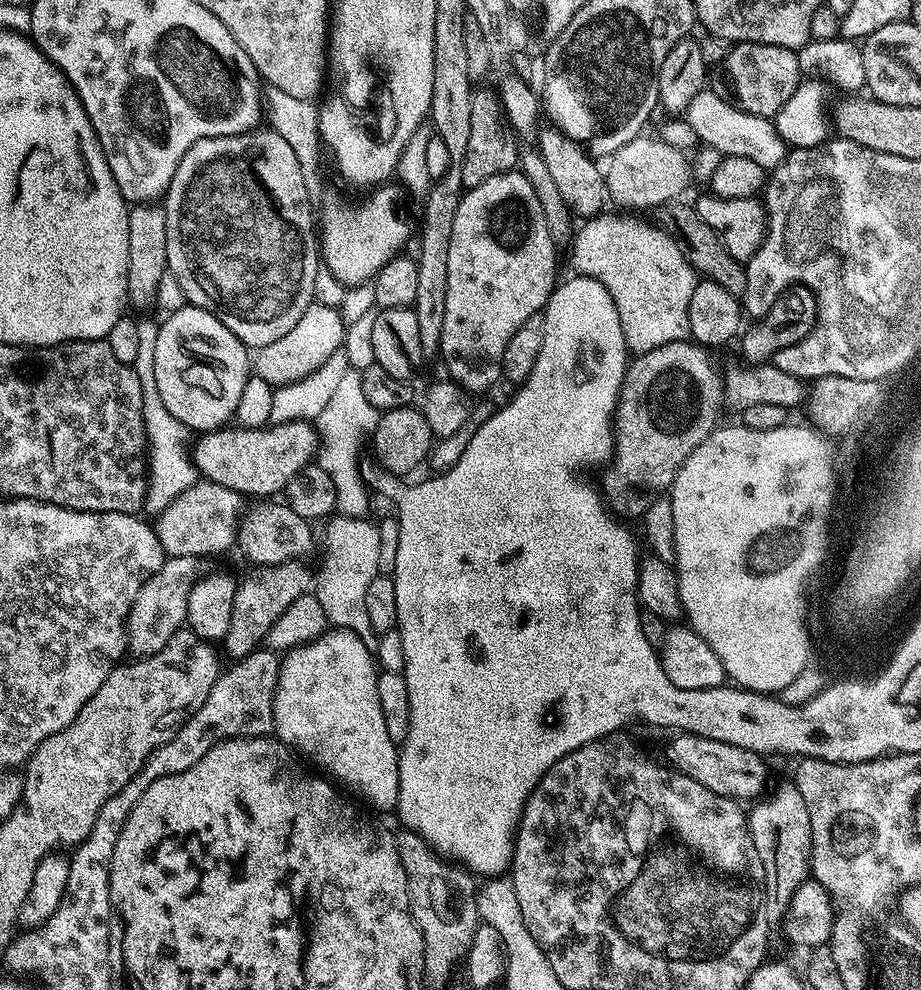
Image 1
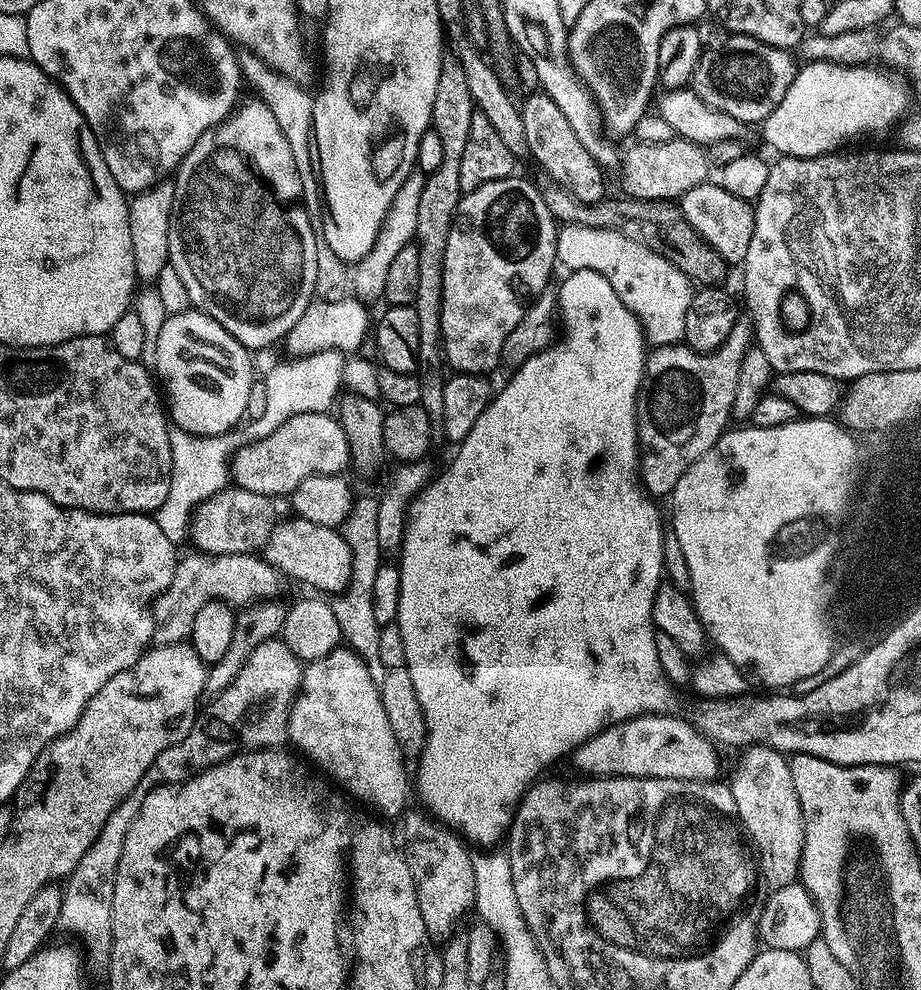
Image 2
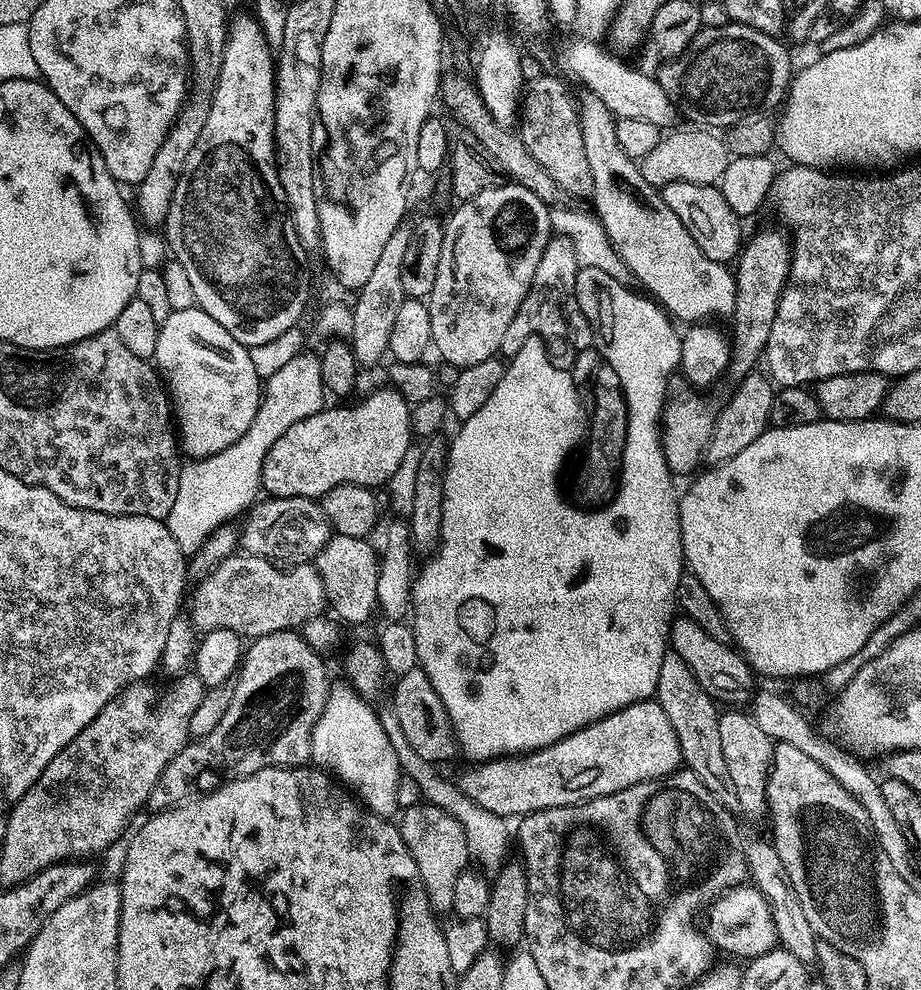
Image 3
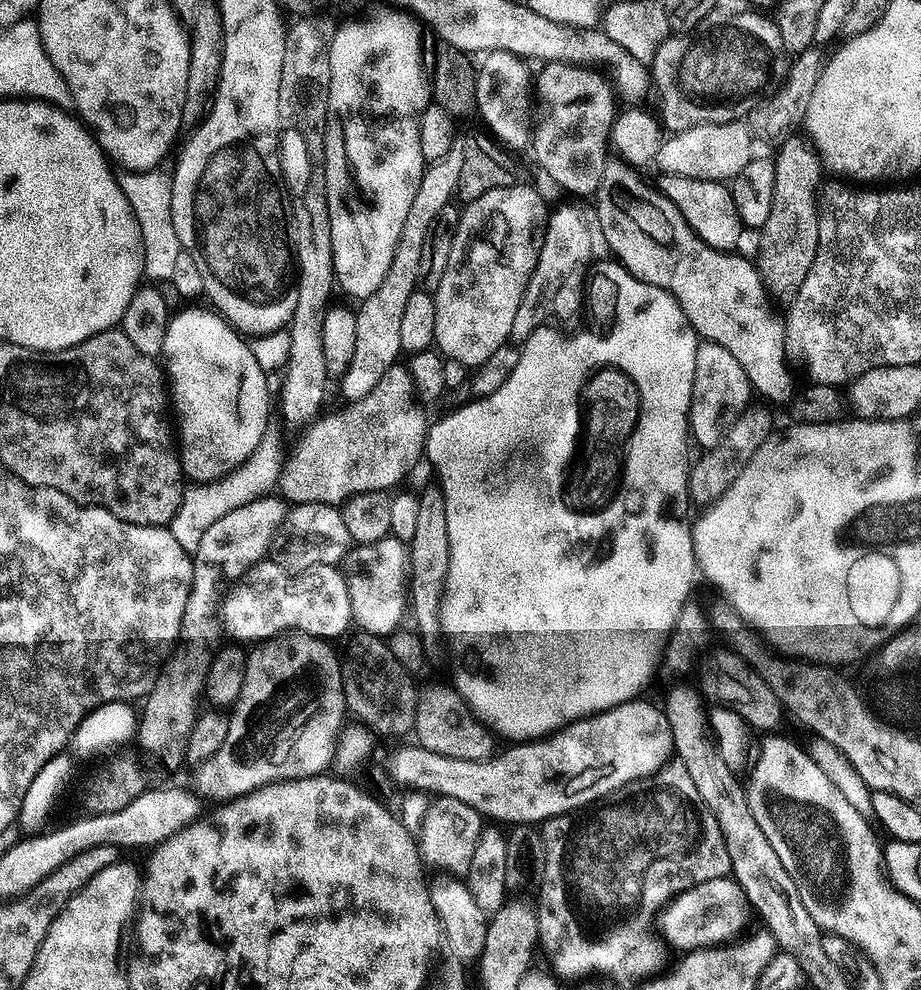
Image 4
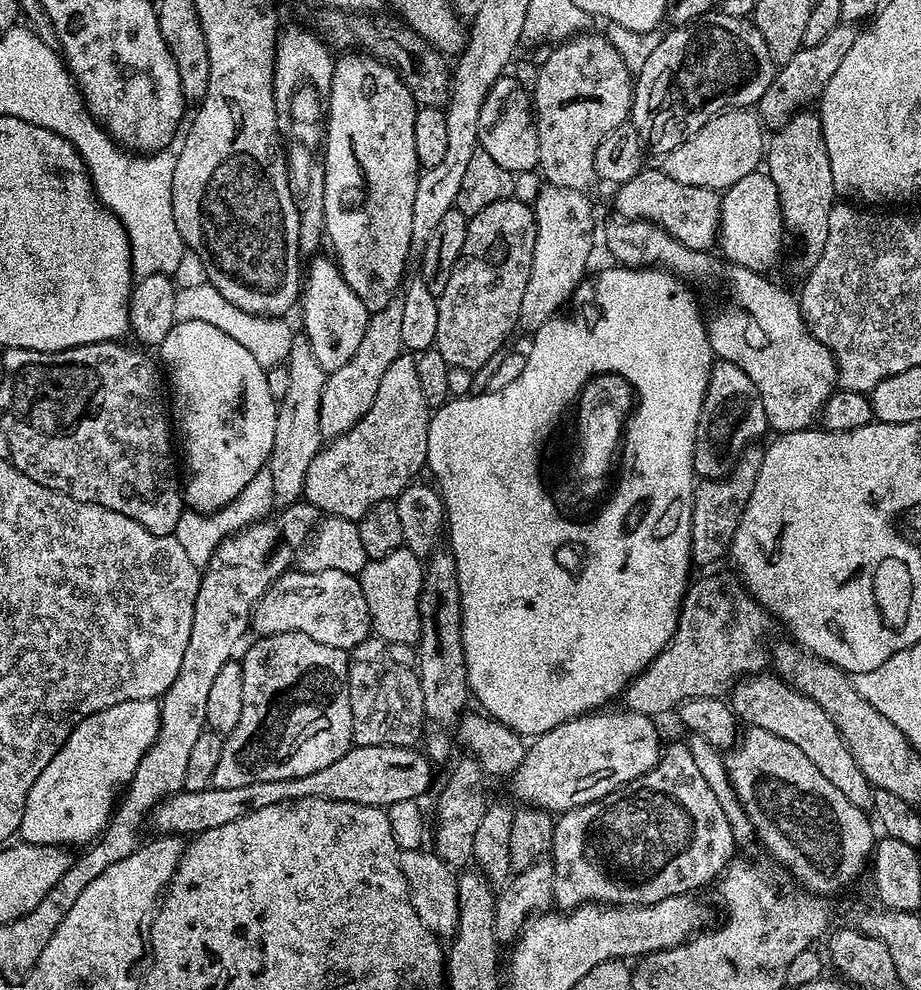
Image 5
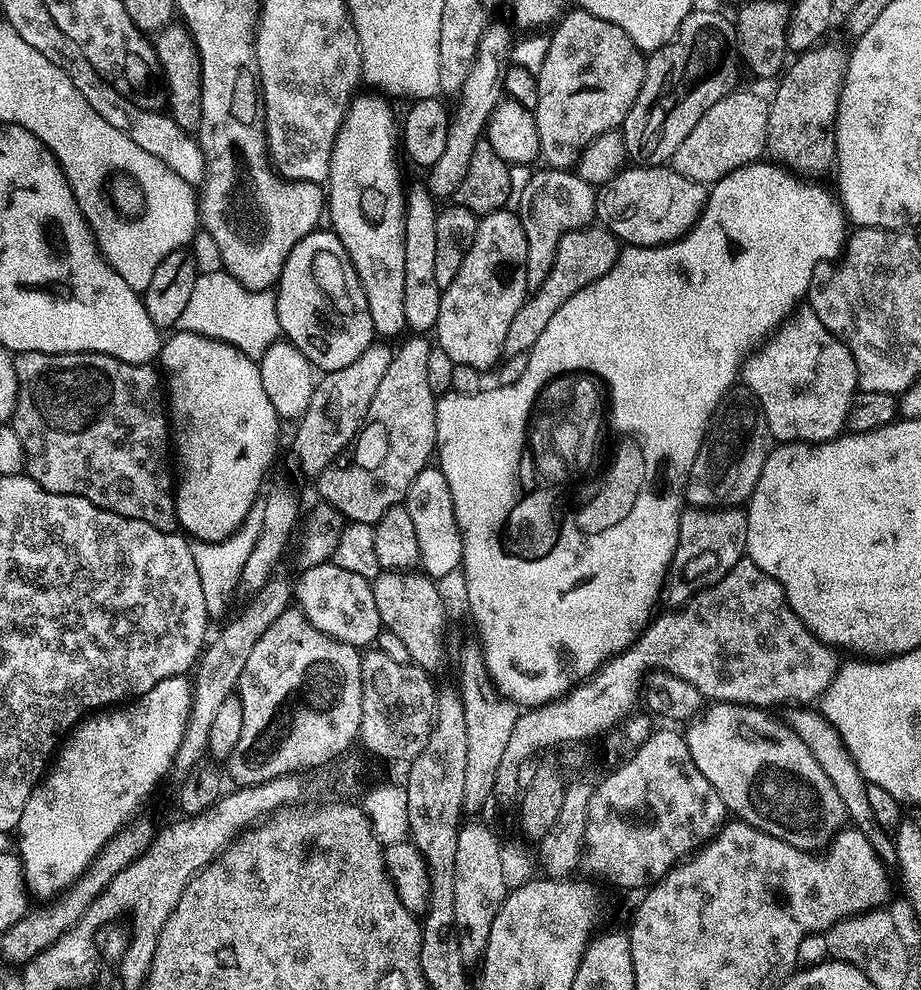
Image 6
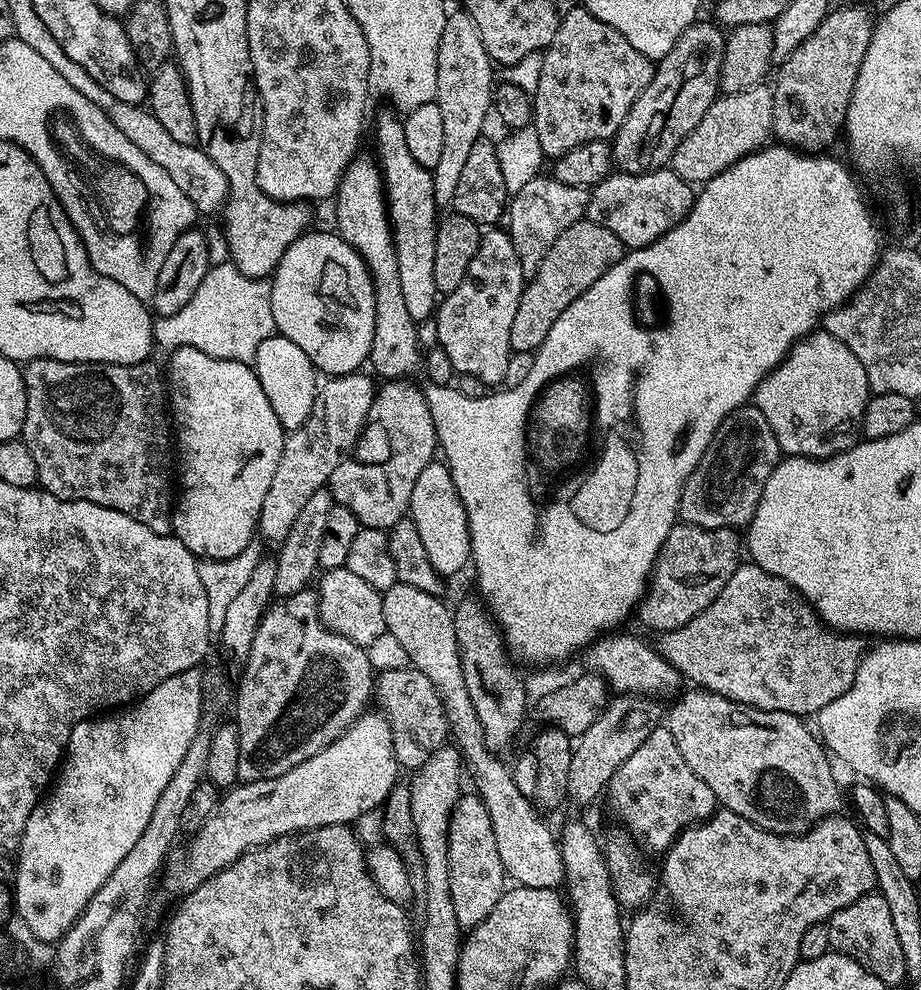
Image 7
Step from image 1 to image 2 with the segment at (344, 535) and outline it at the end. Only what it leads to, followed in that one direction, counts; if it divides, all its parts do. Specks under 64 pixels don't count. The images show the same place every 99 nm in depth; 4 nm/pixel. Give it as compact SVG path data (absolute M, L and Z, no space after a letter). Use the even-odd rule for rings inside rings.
M373 494L373 496L362 497L359 495L353 503L351 514L342 526L344 537L353 552L353 583L331 601L334 614L340 624L343 641L357 656L363 658L370 673L370 680L376 687L384 684L388 673L378 653L382 625L377 622L373 606L374 579L384 556L378 544L379 502L379 497Z

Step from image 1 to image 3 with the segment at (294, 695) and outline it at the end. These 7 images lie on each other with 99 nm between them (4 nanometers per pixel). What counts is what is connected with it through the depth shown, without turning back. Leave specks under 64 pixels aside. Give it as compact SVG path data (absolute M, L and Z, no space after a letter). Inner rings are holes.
M341 682L337 688L336 685L329 687L326 704L312 731L310 760L315 767L331 774L345 789L355 793L368 811L392 818L401 807L402 773L398 754L394 754L386 730L382 730L378 712L368 704L371 703L347 683Z

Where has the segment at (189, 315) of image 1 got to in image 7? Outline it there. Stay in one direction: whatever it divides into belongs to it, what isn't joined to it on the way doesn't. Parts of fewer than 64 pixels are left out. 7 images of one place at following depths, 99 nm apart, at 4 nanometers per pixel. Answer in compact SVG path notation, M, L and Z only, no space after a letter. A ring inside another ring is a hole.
M174 348L171 349L168 360L168 372L166 368L166 392L170 397L170 416L174 421L174 448L180 451L178 456L178 468L184 471L184 477L178 480L178 499L172 509L172 531L186 550L190 550L192 555L200 560L229 560L242 550L257 535L260 523L260 511L262 502L266 502L266 490L270 490L270 481L274 478L274 470L278 467L278 458L282 458L282 450L286 439L286 431L280 424L277 414L271 409L270 399L266 398L266 393L262 388L259 378L249 365L238 362L237 360L223 360L214 358L210 354L202 354L202 350L193 348Z

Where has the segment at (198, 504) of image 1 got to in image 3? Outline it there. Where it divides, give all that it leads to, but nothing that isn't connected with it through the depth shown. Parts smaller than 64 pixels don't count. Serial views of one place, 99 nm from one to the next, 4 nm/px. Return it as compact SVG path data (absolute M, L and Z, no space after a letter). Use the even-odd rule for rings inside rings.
M273 496L261 499L248 509L243 520L244 525L240 530L238 528L239 547L249 556L270 560L280 566L315 561L322 546L334 535L319 503L311 496Z

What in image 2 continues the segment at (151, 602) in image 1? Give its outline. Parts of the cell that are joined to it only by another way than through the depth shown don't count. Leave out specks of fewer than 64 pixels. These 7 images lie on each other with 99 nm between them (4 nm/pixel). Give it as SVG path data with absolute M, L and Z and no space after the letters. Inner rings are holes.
M226 554L225 556L181 555L176 562L174 578L154 605L156 614L156 644L183 644L194 630L194 618L204 606L216 601L244 610L277 599L280 592L281 573L267 560L256 554Z

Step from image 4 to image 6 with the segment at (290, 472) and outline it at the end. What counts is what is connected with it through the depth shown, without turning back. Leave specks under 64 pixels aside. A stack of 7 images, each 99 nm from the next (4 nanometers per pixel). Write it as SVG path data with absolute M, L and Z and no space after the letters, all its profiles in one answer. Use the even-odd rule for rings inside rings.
M412 334L407 338L409 340L400 349L397 347L393 351L390 358L390 370L386 370L386 375L378 386L378 394L374 394L374 402L370 402L367 421L351 445L352 464L337 462L325 468L318 477L319 499L323 503L334 506L343 514L345 521L354 524L374 526L378 518L382 518L382 514L390 510L390 506L403 504L410 490L410 482L418 478L422 469L429 467L436 450L436 401L438 397L432 393L429 384L426 383L426 369L433 345L429 337L424 334Z

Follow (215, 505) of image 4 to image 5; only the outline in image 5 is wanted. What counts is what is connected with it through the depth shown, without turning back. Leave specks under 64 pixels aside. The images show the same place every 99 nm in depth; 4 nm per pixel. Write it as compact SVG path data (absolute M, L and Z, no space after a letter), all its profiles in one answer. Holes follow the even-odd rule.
M265 470L254 474L254 478L250 478L250 482L246 482L242 492L225 508L220 508L211 514L185 510L178 518L178 526L174 535L182 546L182 550L186 550L190 562L194 562L196 568L203 570L208 567L214 550L222 541L228 536L235 536L240 529L248 527L249 524L265 519L273 511L275 504L274 482L270 479L268 471Z

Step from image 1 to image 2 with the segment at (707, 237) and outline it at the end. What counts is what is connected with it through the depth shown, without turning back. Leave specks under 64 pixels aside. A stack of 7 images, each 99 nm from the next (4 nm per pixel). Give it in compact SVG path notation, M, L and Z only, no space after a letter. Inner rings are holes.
M543 174L537 175L534 183L540 189L542 202L546 202L546 210L561 225L577 224L578 226L594 226L594 230L614 230L631 240L639 240L654 249L658 254L666 257L671 264L682 274L686 274L693 285L696 286L720 286L728 276L730 265L727 260L709 246L698 232L686 222L686 218L680 213L679 207L670 200L611 200L605 198L598 202L582 202L566 190L554 178Z

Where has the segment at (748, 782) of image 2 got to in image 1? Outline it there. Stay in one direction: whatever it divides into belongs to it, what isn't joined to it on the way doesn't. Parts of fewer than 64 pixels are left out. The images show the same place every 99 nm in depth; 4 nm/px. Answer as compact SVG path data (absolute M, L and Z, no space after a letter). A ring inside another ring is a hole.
M792 782L778 785L765 800L762 799L757 799L751 805L752 812L750 808L747 813L748 829L754 838L758 858L762 858L766 869L764 886L770 893L771 907L784 910L794 897L794 892L810 876L812 858L810 814L806 810L806 802L802 802L802 794Z

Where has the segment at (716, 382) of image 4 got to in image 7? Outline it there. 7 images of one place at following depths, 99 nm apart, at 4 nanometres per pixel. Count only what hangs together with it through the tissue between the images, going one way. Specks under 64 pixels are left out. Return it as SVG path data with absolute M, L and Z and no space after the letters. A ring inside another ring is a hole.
M755 406L735 408L718 426L706 454L684 483L679 519L703 528L743 529L754 518L766 478L782 459L778 438Z

